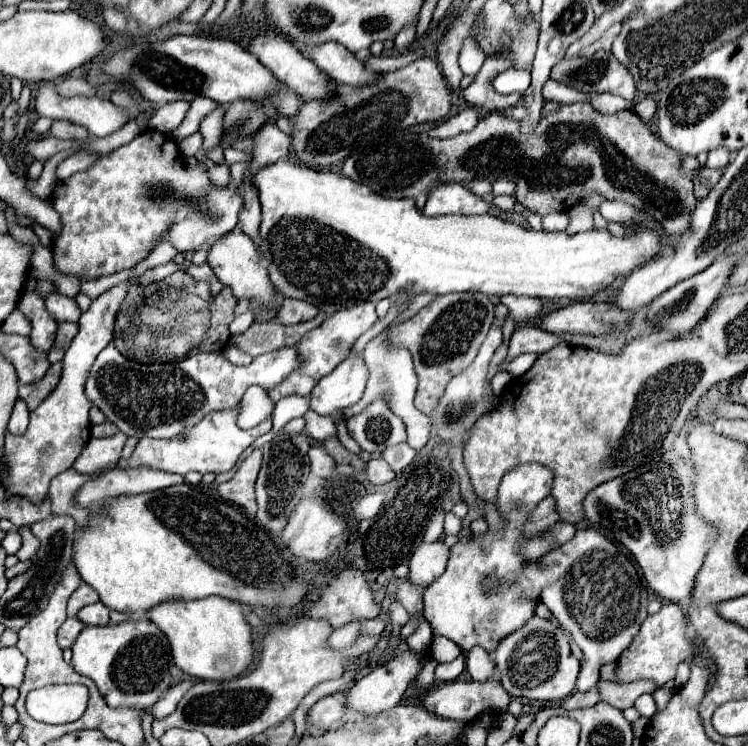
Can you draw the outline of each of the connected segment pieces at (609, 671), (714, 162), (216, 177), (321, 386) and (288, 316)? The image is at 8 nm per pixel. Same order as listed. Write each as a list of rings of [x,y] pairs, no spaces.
[[[606,663],[606,665],[600,669],[600,679],[602,679],[602,681],[610,681],[610,683],[620,683],[618,665],[616,665],[616,663]]]
[[[720,147],[720,149],[712,149],[712,151],[708,153],[708,161],[706,161],[706,165],[712,167],[712,169],[716,169],[716,167],[726,167],[726,165],[730,163],[730,159],[732,159],[732,153],[730,153],[728,149],[724,149],[724,147]]]
[[[210,163],[210,169],[208,169],[208,175],[210,175],[210,183],[214,187],[226,187],[230,183],[230,171],[228,171],[228,165],[214,165]]]
[[[348,357],[316,383],[310,393],[310,409],[318,415],[332,417],[362,399],[366,381],[368,369],[362,357]]]
[[[284,299],[276,321],[282,325],[296,325],[296,323],[310,321],[316,315],[318,315],[316,305],[310,305],[306,301],[296,301],[296,299]]]

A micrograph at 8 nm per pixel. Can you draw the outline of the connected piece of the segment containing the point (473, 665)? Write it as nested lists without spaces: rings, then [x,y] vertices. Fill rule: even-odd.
[[[474,647],[468,655],[466,655],[466,667],[472,675],[474,681],[488,681],[498,677],[498,669],[494,665],[494,659],[490,653],[486,653],[482,647]]]

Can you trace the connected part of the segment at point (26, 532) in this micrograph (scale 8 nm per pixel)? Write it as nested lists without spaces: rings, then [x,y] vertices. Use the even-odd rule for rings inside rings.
[[[20,527],[20,533],[22,533],[22,539],[24,539],[24,543],[22,543],[22,547],[20,547],[20,551],[16,553],[16,557],[20,559],[20,561],[28,561],[28,559],[32,559],[34,555],[36,555],[36,551],[38,551],[38,539],[30,533],[30,529],[28,527]]]

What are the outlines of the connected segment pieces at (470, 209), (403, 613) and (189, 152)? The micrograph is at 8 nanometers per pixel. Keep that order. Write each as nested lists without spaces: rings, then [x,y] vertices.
[[[460,183],[436,185],[422,209],[424,215],[482,215],[488,213],[490,205],[480,197],[472,195]]]
[[[392,601],[388,611],[390,611],[390,623],[392,623],[392,625],[400,625],[400,627],[402,627],[402,625],[406,625],[406,623],[410,621],[408,611],[406,611],[398,601]]]
[[[194,133],[194,135],[190,135],[190,137],[186,137],[186,139],[182,139],[182,141],[178,143],[180,153],[182,153],[184,157],[194,157],[194,155],[198,153],[200,145],[202,145],[202,135],[200,135],[200,133]]]

